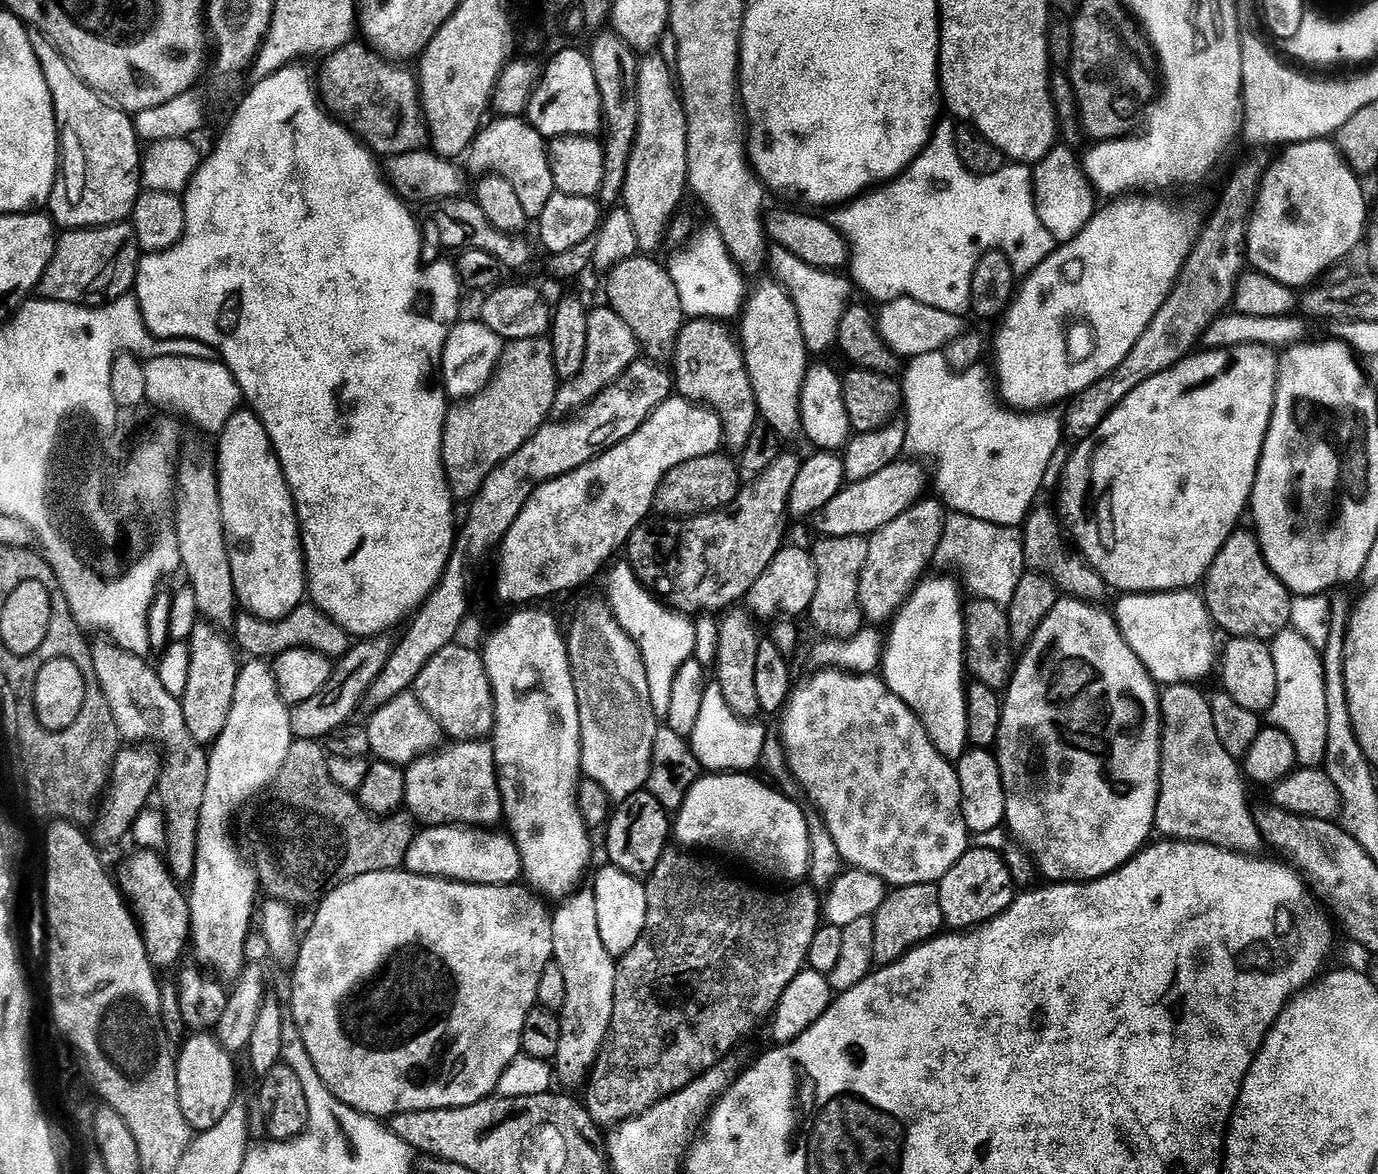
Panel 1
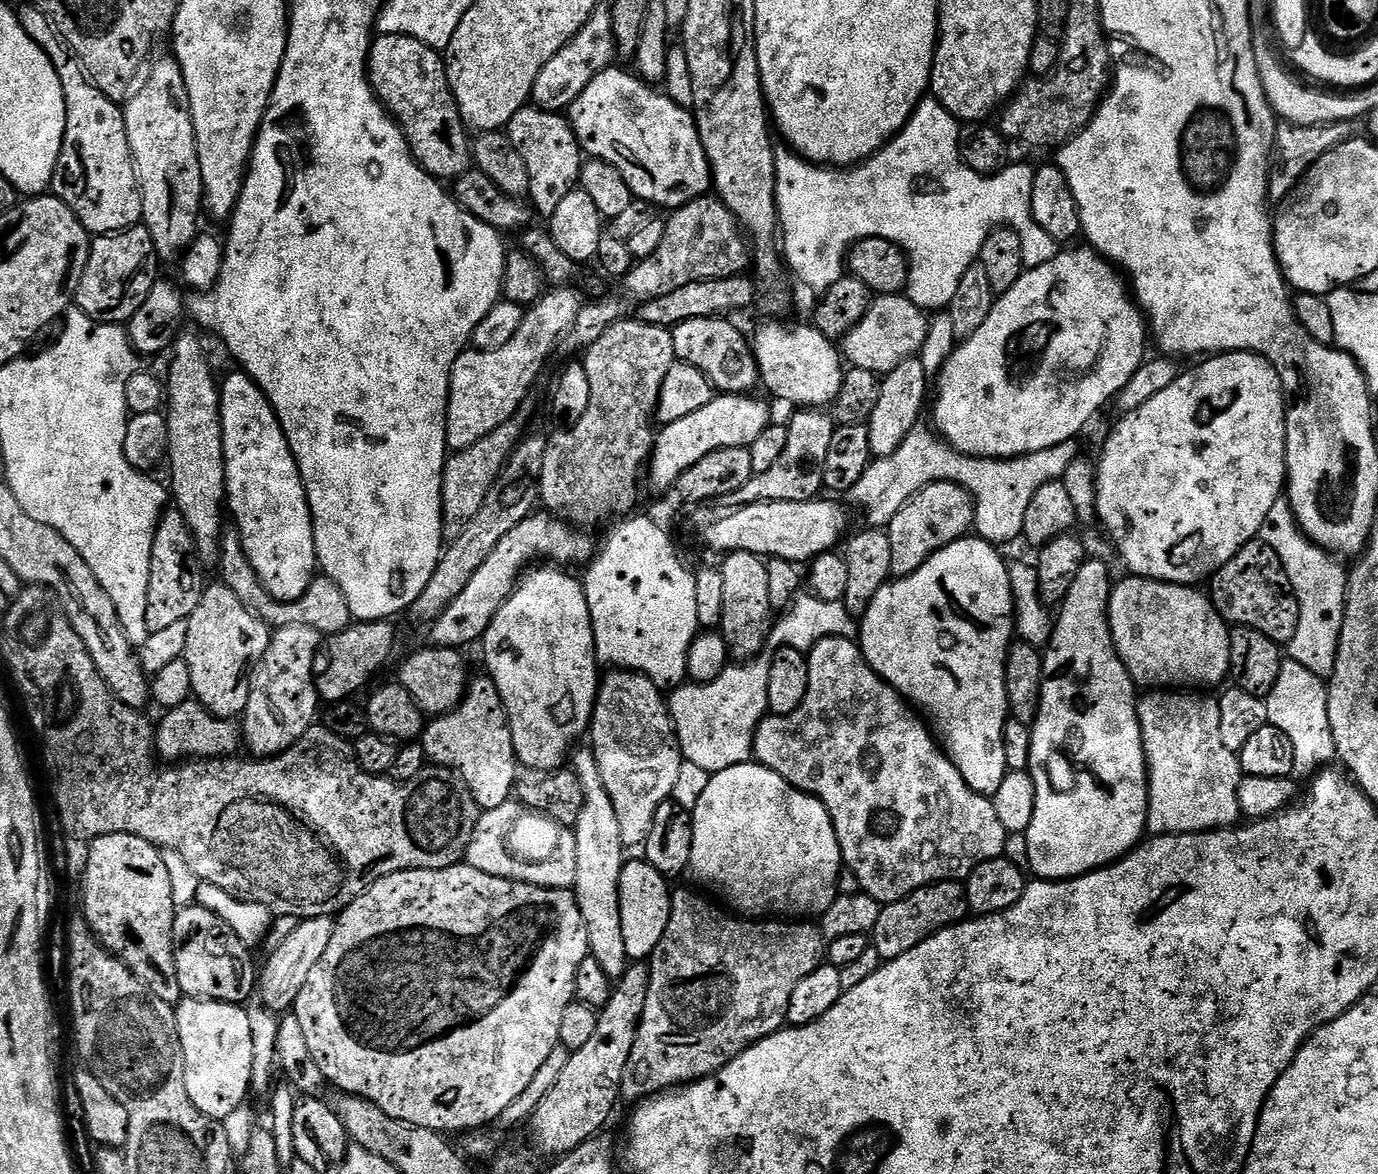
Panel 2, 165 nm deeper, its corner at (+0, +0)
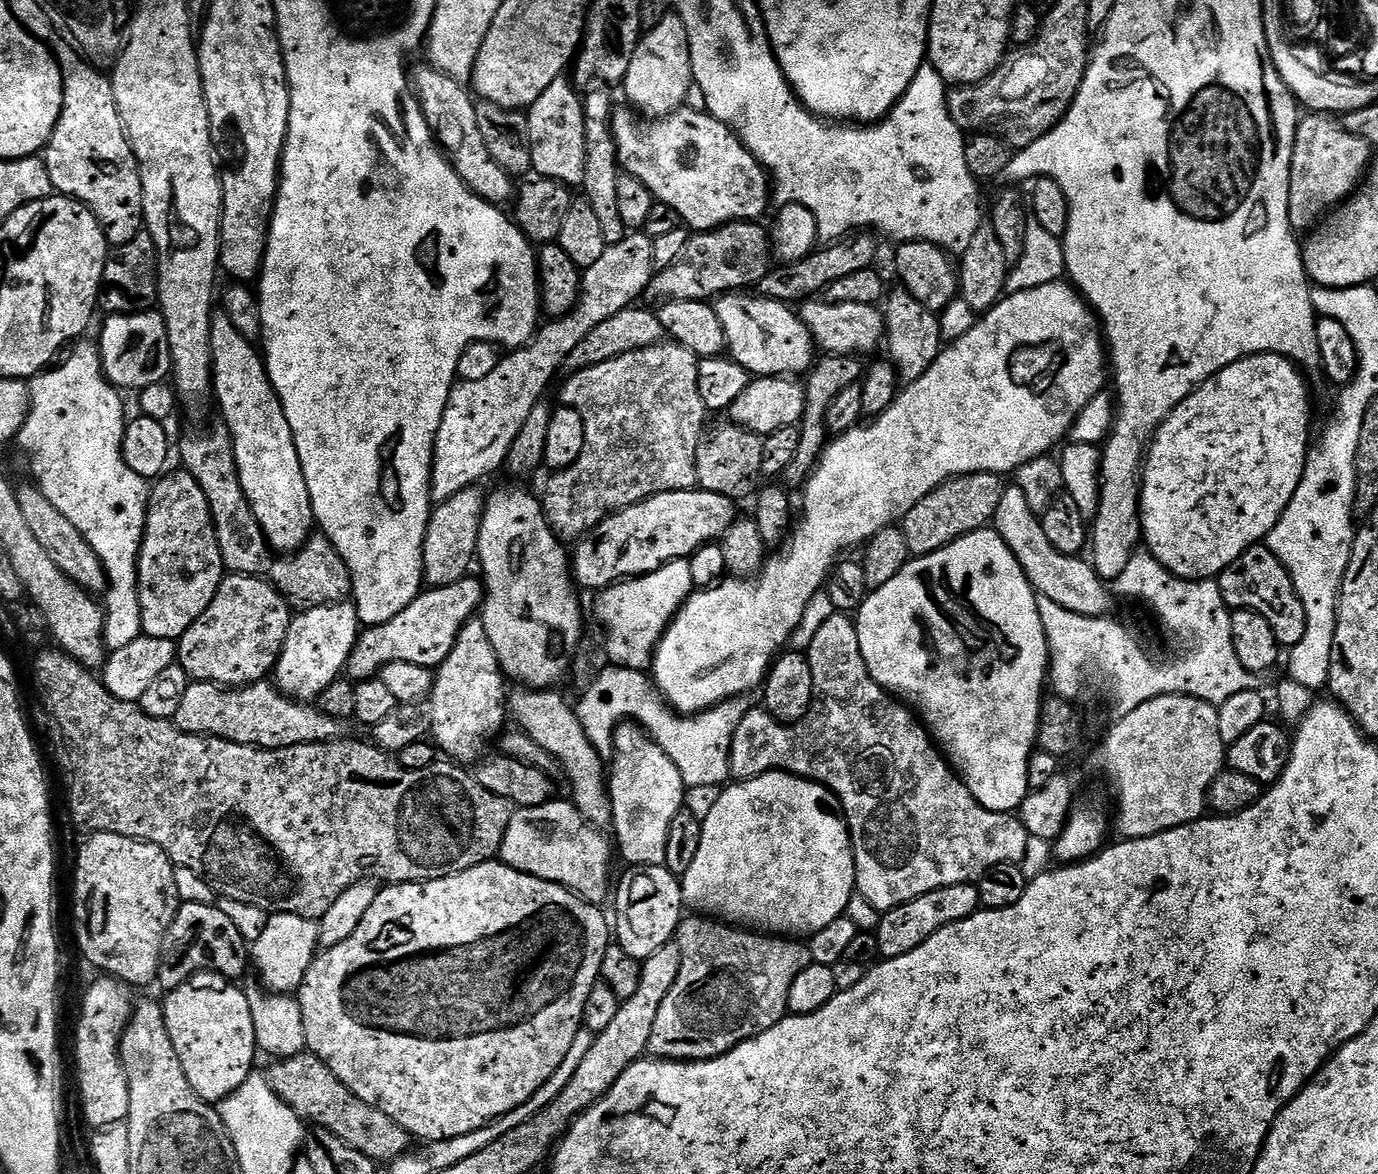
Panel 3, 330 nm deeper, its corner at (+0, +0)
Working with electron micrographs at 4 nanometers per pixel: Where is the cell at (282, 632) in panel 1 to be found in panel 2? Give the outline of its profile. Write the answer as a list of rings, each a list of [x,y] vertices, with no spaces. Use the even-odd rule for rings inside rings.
[[[225,531],[220,537],[219,568],[219,579],[226,586],[230,586],[230,590],[234,590],[234,595],[241,600],[242,606],[250,609],[259,620],[264,620],[273,630],[286,626],[310,626],[310,630],[318,630],[321,637],[331,638],[349,628],[353,623],[350,606],[346,602],[346,594],[338,590],[338,582],[334,582],[323,574],[317,575],[312,585],[306,590],[306,594],[302,594],[302,598],[294,602],[276,600],[272,597],[262,586],[258,574],[254,574],[254,566],[250,566],[240,537],[235,531]]]

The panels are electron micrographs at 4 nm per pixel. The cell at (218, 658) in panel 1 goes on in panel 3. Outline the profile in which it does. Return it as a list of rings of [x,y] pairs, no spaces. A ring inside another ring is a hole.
[[[237,572],[225,575],[224,580],[218,586],[218,590],[214,594],[214,602],[210,602],[210,606],[206,606],[206,614],[202,614],[202,618],[198,618],[198,622],[194,622],[194,626],[190,626],[190,630],[186,630],[186,634],[182,634],[178,641],[178,663],[184,667],[189,678],[196,682],[206,684],[219,684],[226,688],[243,688],[246,684],[259,684],[265,679],[264,676],[273,671],[277,660],[280,658],[280,651],[286,642],[286,634],[292,625],[294,609],[284,595],[279,592],[271,584],[267,578],[262,576],[247,576],[246,574],[238,574]]]

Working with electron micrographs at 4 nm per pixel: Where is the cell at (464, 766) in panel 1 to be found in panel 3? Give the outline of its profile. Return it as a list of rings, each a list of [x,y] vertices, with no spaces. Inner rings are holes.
[[[473,618],[462,626],[454,650],[435,669],[430,707],[431,739],[445,757],[468,766],[485,755],[487,736],[499,737],[505,731],[504,719],[510,716],[510,696],[504,693],[506,677],[500,669],[498,654],[490,646],[483,619]]]

